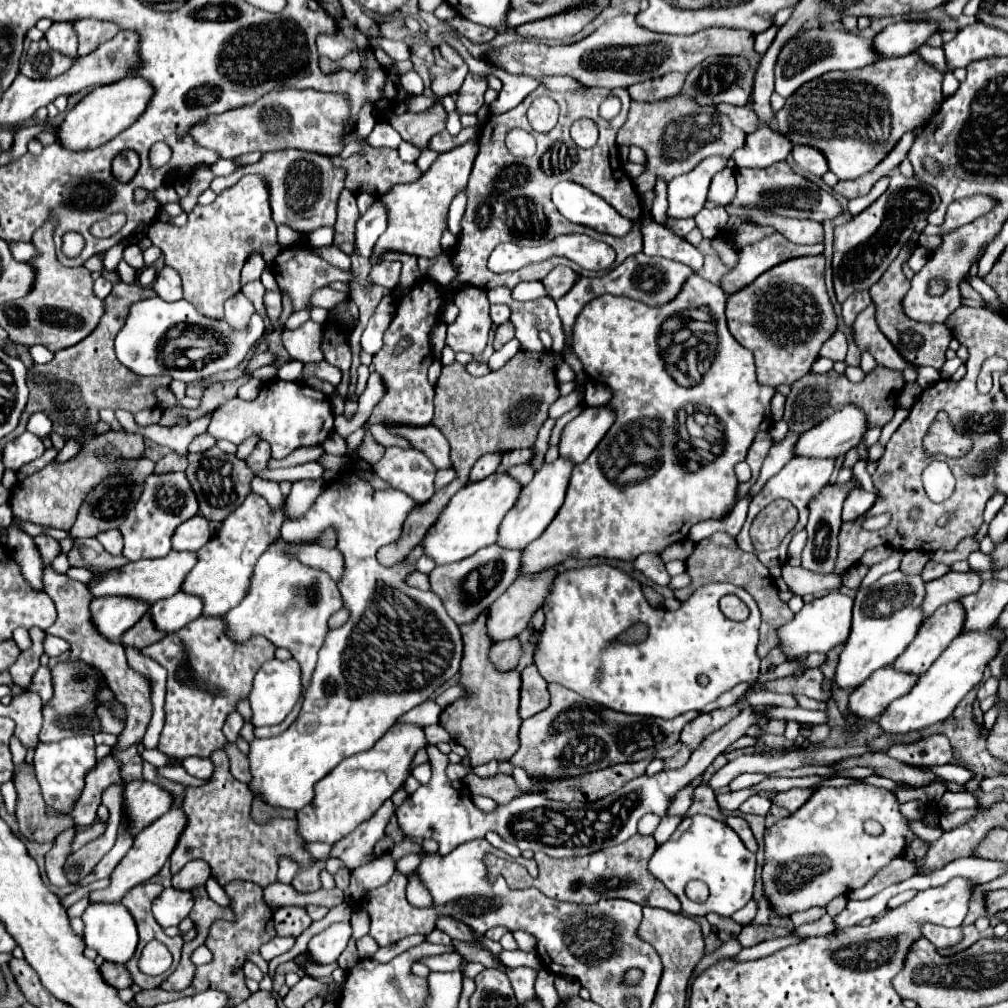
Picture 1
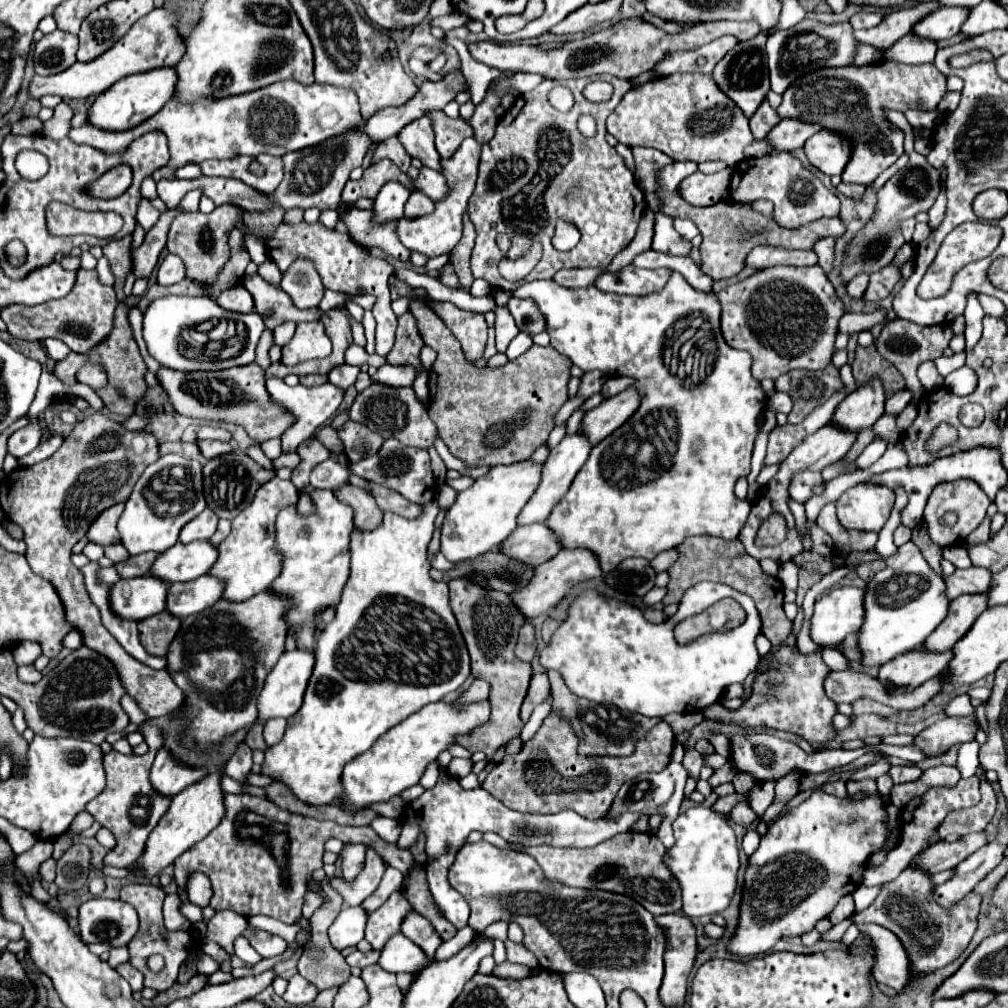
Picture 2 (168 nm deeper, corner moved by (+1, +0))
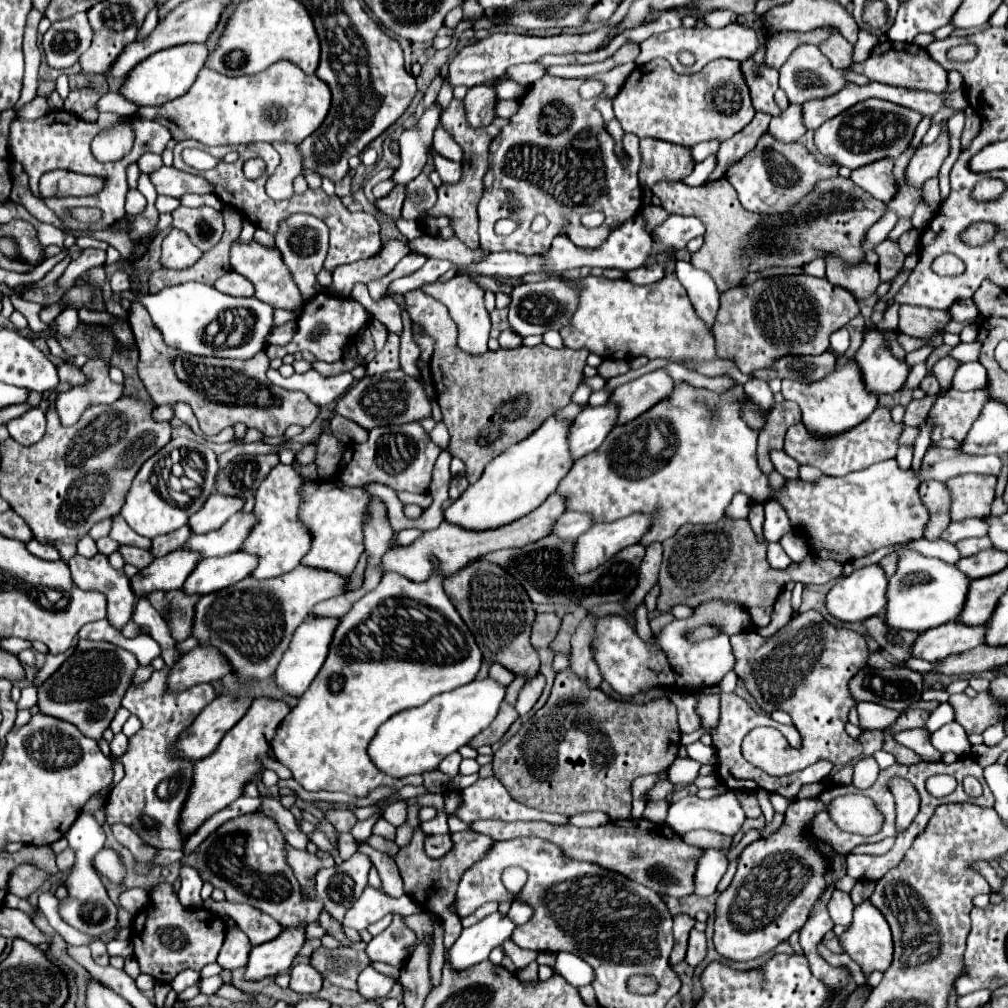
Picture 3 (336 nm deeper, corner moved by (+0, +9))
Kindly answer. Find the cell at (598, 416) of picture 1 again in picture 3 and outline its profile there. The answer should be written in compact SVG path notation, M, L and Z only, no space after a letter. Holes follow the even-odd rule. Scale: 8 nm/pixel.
M656 370L650 374L640 376L634 382L628 382L624 386L618 386L614 394L610 396L610 402L618 404L618 424L626 424L646 410L652 408L652 404L658 404L666 398L670 398L670 392L674 390L676 382L670 378L666 370Z

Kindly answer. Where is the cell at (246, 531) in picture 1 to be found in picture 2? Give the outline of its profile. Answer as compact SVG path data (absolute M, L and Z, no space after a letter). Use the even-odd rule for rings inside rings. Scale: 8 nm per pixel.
M273 477L265 485L261 485L261 489L257 489L251 505L245 507L231 521L231 533L219 545L219 557L213 569L209 569L211 577L219 577L221 581L225 581L223 599L247 601L249 597L263 593L271 585L271 581L279 575L281 557L275 549L275 517L281 509L295 505L297 499L299 493L291 481Z

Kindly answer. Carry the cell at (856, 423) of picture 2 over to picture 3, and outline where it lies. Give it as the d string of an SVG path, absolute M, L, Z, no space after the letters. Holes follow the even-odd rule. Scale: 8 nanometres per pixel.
M872 330L864 336L864 344L856 354L856 362L862 368L866 388L878 394L892 394L900 390L910 374L908 362L898 360L890 352L886 336L878 330Z

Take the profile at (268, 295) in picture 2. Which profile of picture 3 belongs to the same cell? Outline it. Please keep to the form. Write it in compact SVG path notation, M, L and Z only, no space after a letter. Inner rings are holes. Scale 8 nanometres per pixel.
M234 240L232 248L230 248L230 262L232 262L234 272L246 276L256 286L256 298L260 298L262 302L268 302L272 308L282 308L282 310L302 308L302 304L304 304L302 294L298 292L298 286L294 284L284 260L282 260L282 254L276 248L268 248L264 244L258 244L256 240L252 240L252 242Z

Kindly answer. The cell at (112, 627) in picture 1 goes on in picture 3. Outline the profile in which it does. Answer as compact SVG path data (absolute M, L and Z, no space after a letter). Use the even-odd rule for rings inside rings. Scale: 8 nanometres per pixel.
M174 550L166 556L156 558L150 566L142 568L134 578L132 578L132 590L138 596L146 596L154 590L170 592L182 588L186 582L186 576L198 566L198 556L194 552L182 552Z

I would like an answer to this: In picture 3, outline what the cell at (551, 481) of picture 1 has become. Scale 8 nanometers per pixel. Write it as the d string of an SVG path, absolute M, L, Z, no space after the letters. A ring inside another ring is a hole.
M606 402L602 406L586 406L572 424L570 432L572 458L580 458L594 452L612 432L616 420L618 406L614 402Z

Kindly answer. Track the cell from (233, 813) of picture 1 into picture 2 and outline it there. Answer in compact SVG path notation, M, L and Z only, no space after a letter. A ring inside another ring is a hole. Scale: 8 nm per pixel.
M223 793L223 803L225 817L221 823L173 863L173 879L177 887L183 887L185 875L191 871L203 871L209 877L213 885L209 907L215 911L233 909L241 915L261 913L293 925L297 917L301 917L303 899L309 893L309 879L313 871L323 867L321 857L329 837L337 837L343 843L351 841L373 847L387 865L399 869L405 877L419 867L409 849L397 849L395 845L385 843L371 827L349 827L333 821L301 817L275 807L267 799L247 793Z

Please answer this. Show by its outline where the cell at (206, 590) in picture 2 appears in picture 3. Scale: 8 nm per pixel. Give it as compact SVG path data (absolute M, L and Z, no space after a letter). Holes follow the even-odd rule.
M234 552L230 556L216 556L214 560L200 560L198 568L184 582L186 594L210 594L238 580L250 576L258 564L258 556L248 552Z

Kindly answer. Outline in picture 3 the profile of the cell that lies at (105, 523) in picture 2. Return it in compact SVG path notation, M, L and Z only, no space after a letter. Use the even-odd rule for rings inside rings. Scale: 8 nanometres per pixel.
M120 514L114 516L110 538L114 538L120 544L126 544L126 546L138 546L138 548L146 548L146 550L150 550L150 544L152 544L152 540L146 540L146 536L138 536L136 532L132 532Z

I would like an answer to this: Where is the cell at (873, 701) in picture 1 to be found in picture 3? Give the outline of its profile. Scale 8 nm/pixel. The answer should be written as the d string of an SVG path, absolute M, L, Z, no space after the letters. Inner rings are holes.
M950 622L942 624L942 628L930 628L930 632L920 634L912 648L912 656L936 662L944 660L950 654L976 648L984 644L984 638L986 638L986 624L966 626L960 622Z

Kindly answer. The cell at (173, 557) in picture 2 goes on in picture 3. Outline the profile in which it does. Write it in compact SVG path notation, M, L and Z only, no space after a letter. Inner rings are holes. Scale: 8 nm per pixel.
M238 512L228 518L228 522L214 532L208 534L192 534L192 538L184 544L184 548L196 550L202 554L202 558L210 556L226 556L232 552L238 552L250 534L250 528L258 522L258 518L250 512Z

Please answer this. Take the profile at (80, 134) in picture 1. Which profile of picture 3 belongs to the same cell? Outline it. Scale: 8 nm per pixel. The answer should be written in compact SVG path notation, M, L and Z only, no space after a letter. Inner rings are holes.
M202 42L180 44L180 46L166 48L162 52L156 52L154 56L148 56L146 60L142 60L142 64L134 66L134 70L128 74L126 84L120 92L122 92L122 96L126 96L128 100L132 100L140 106L160 106L190 90L198 72L204 68L206 56L208 56L208 48Z

